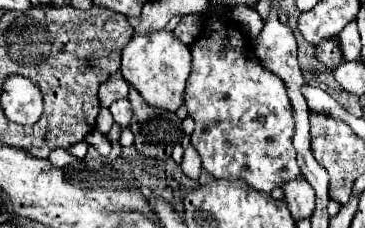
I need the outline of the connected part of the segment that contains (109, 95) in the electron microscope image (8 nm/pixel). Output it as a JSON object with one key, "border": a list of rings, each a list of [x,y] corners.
{"border":[[[111,76],[107,82],[101,84],[99,88],[99,100],[101,100],[101,106],[111,106],[115,100],[119,98],[125,98],[129,92],[129,84],[119,76]]]}

